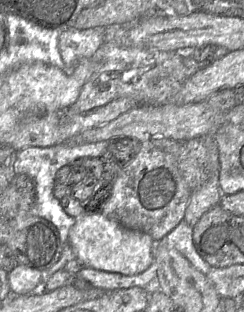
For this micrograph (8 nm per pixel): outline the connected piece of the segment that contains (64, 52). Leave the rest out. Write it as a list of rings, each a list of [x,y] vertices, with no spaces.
[[[74,28],[61,32],[59,51],[66,68],[73,67],[83,58],[92,58],[95,52],[106,42],[106,28],[77,30]]]

